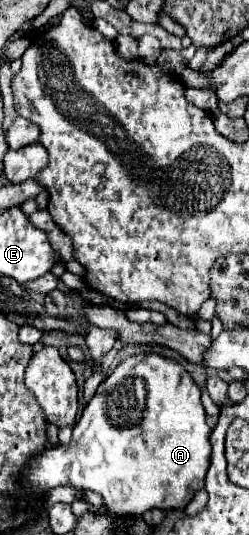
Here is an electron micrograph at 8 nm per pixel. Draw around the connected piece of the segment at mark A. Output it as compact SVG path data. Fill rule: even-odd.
M156 353L152 355L146 355L142 361L136 363L138 357L134 357L132 361L132 367L130 367L130 359L122 361L114 373L110 377L106 377L102 381L102 385L98 387L96 395L88 401L88 405L84 407L82 411L82 417L80 421L74 425L74 433L72 433L72 441L70 445L66 447L58 447L58 449L46 449L42 451L40 455L32 457L30 463L28 463L28 469L26 473L22 475L22 483L34 491L34 493L46 493L48 489L54 489L58 485L74 485L74 487L80 487L80 489L90 489L98 495L102 495L106 507L110 513L114 513L119 517L124 515L144 515L146 511L150 509L162 509L162 511L182 511L186 509L186 505L190 503L190 499L196 495L196 491L204 489L204 477L206 477L206 471L208 471L208 465L210 465L210 427L206 425L206 417L204 417L204 407L200 403L200 389L198 385L192 381L192 377L174 361L170 359L164 359Z

